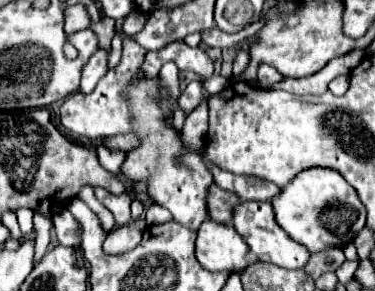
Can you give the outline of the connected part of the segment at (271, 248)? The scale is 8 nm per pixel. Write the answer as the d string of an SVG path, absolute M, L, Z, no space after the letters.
M256 201L240 203L234 211L232 225L244 237L250 251L260 261L274 263L274 265L284 267L284 269L302 269L310 259L310 251L306 247L302 247L300 243L296 243L294 239L290 239L290 235L286 235L286 231L282 231L282 227L278 227L278 223L274 219L274 209L270 203L256 203Z

